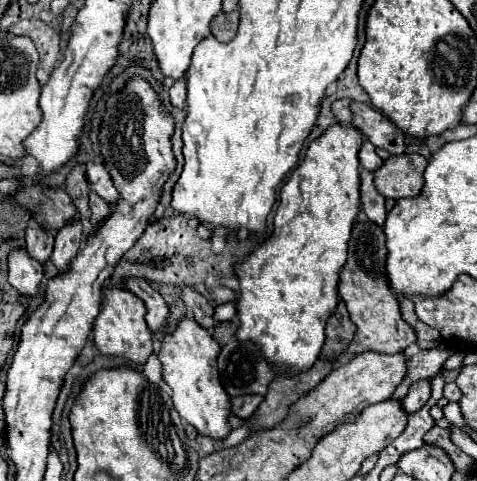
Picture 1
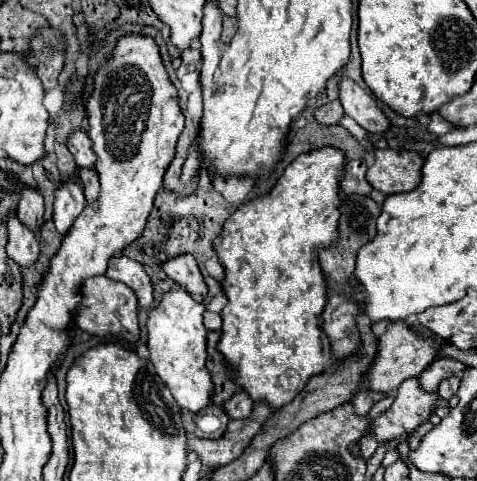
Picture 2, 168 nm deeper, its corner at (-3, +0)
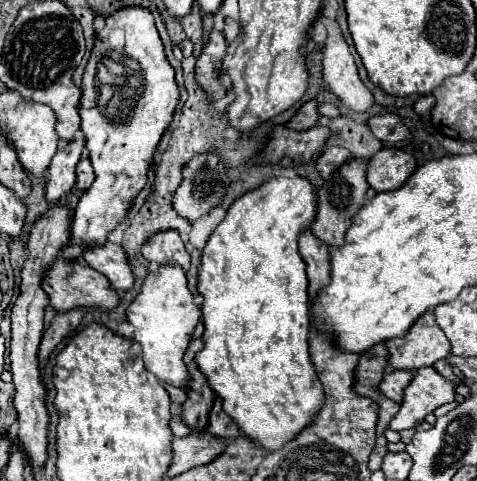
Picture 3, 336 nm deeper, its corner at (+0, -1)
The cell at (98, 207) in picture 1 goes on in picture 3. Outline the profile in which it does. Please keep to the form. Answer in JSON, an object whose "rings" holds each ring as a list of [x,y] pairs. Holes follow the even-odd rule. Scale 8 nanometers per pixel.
{"rings":[[[82,158],[80,164],[76,166],[76,174],[78,174],[78,182],[76,182],[76,196],[80,196],[80,192],[86,192],[92,182],[94,182],[94,170],[92,170],[92,164],[88,158]]]}

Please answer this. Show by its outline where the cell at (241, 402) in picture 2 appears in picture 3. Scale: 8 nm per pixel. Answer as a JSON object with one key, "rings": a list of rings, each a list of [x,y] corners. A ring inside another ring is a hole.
{"rings":[[[214,400],[214,406],[210,410],[208,418],[208,432],[220,438],[236,438],[240,436],[240,428],[232,422],[232,418],[222,410],[222,400]]]}

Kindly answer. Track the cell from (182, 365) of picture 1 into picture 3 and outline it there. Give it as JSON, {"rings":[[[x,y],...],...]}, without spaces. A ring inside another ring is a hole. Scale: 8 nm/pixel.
{"rings":[[[166,264],[160,266],[158,272],[150,272],[140,296],[128,306],[126,314],[128,322],[134,326],[134,340],[142,346],[146,370],[152,372],[162,384],[188,392],[190,372],[184,364],[184,352],[192,342],[192,332],[202,318],[202,310],[194,302],[194,294],[188,290],[186,272],[178,264]]]}

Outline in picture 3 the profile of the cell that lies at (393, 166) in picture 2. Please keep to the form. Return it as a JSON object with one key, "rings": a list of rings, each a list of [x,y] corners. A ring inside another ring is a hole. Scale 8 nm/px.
{"rings":[[[382,148],[368,160],[366,178],[376,192],[398,190],[416,170],[412,154],[400,148]]]}

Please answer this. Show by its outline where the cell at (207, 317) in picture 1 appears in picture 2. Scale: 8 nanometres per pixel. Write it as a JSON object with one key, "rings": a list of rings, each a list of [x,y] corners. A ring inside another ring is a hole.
{"rings":[[[181,253],[177,257],[167,259],[161,265],[161,269],[177,285],[181,285],[183,289],[191,291],[191,295],[197,301],[203,301],[203,297],[207,295],[207,285],[203,281],[203,275],[201,275],[201,271],[197,267],[197,261],[195,261],[195,257],[191,253]]]}

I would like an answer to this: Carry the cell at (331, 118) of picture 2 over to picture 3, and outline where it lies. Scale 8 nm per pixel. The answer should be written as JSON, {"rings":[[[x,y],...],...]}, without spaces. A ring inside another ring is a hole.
{"rings":[[[310,100],[306,102],[298,114],[288,122],[288,128],[292,130],[310,130],[314,126],[318,126],[318,118],[320,118],[320,112],[318,112],[318,100]]]}

